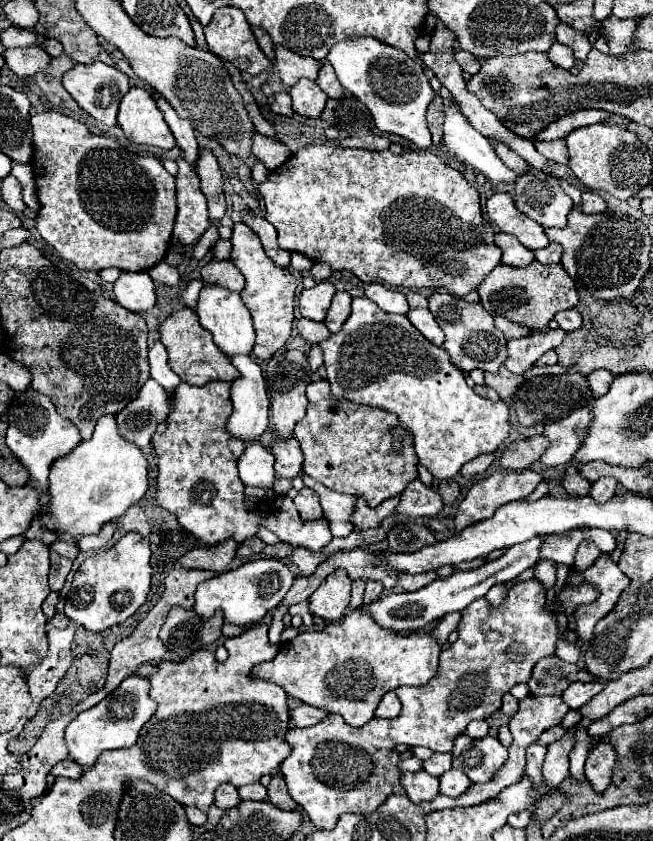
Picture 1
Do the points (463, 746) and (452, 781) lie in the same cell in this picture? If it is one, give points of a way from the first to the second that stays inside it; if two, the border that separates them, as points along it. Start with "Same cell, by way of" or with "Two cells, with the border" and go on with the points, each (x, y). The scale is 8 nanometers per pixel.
Two cells, with the border (452, 768), (460, 768), (461, 770), (463, 770), (463, 772), (468, 776), (468, 779), (470, 779), (470, 781), (473, 784)

